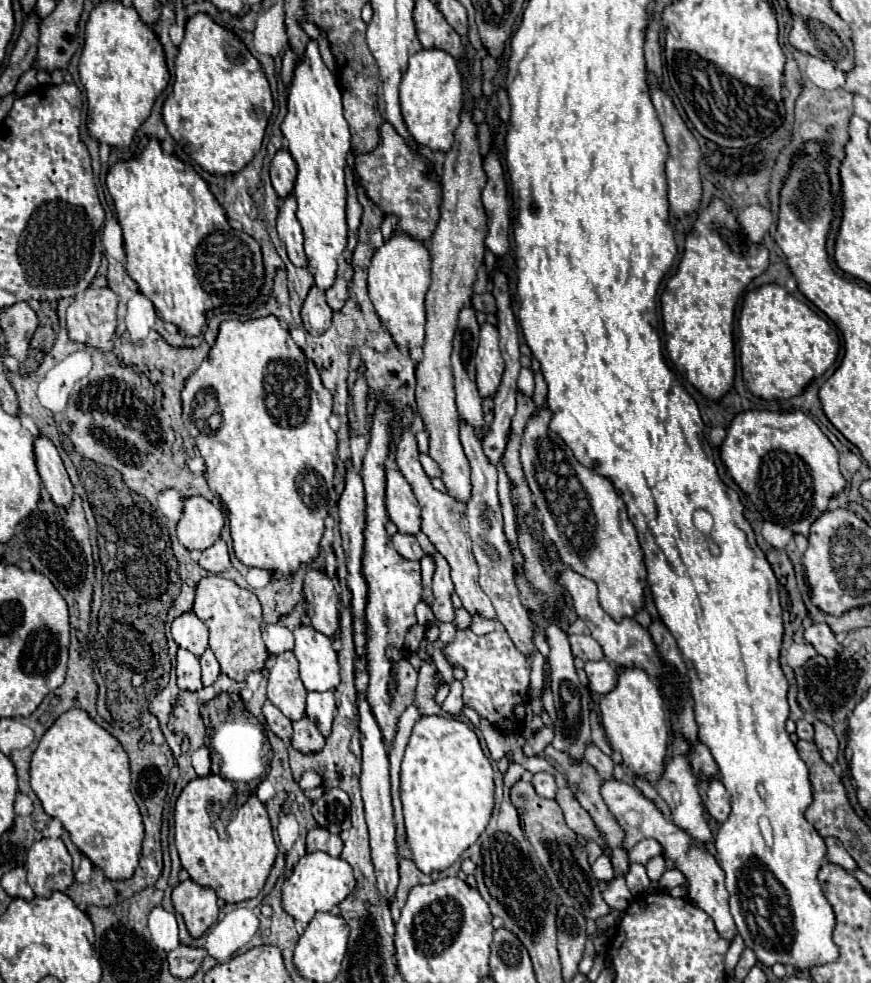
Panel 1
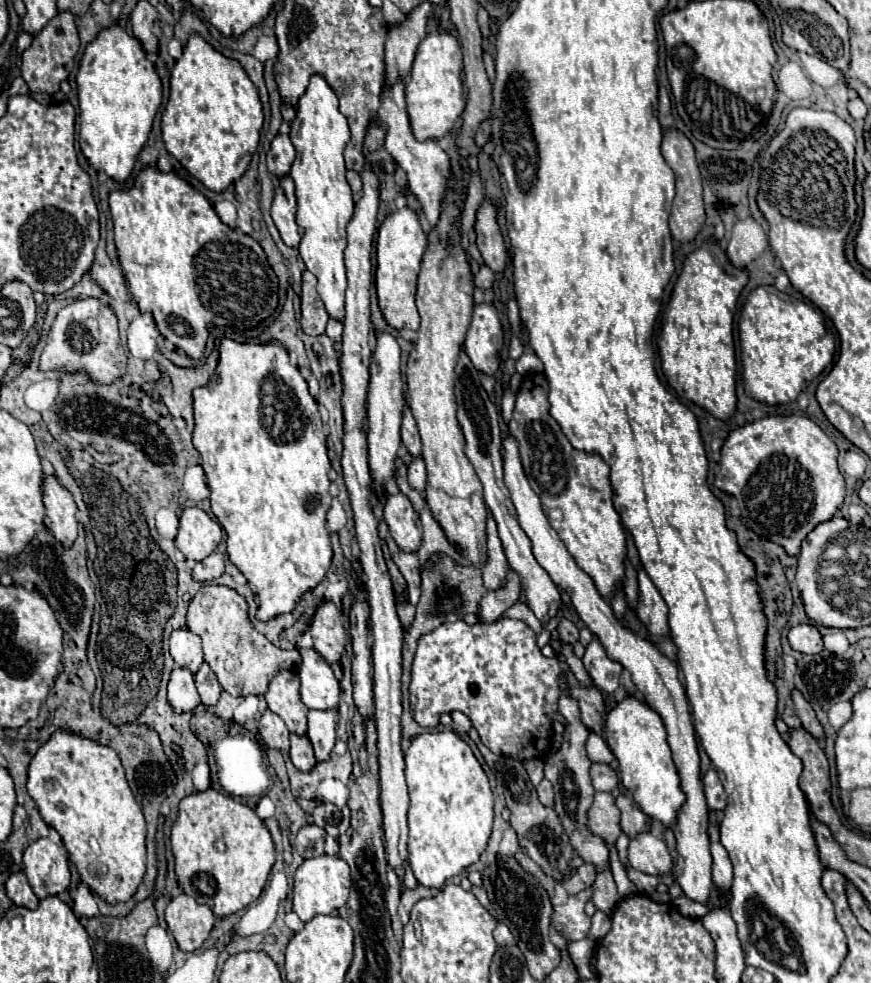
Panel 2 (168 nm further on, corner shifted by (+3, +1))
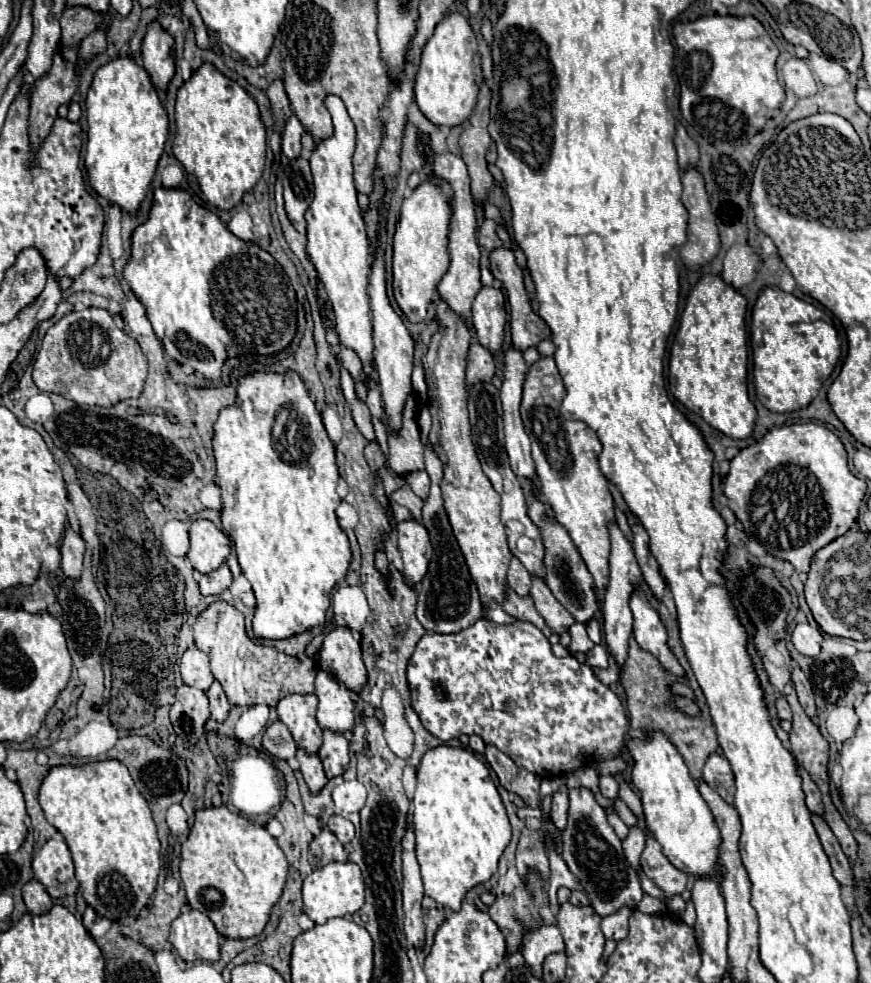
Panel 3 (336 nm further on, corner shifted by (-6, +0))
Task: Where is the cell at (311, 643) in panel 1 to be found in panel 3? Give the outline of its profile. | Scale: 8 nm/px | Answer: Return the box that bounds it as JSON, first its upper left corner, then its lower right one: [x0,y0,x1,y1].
[316,670,354,734]

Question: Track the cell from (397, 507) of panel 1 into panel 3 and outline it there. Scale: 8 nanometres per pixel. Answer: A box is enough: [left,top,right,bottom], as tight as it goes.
[398,518,432,586]

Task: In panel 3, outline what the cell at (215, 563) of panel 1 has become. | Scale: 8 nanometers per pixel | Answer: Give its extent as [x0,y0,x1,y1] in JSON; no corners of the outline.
[200,564,232,596]

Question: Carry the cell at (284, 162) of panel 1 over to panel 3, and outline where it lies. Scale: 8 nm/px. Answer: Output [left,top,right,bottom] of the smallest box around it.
[282,114,304,158]

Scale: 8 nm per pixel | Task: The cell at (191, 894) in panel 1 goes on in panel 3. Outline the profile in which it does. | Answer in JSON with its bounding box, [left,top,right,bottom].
[170,908,220,962]

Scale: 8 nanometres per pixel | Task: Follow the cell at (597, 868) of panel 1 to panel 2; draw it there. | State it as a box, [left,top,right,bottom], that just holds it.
[553,887,593,941]

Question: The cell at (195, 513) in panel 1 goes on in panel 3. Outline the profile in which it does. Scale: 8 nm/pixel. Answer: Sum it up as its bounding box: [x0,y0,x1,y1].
[188,520,230,574]

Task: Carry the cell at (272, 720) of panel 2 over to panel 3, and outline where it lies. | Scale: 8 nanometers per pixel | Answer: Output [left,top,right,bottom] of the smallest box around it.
[262,720,296,760]

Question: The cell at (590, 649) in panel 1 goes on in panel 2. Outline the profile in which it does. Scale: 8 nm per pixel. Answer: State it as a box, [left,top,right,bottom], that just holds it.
[557,619,579,645]

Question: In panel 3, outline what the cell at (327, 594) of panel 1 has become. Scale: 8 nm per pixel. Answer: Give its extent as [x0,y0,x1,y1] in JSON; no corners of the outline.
[318,628,368,692]

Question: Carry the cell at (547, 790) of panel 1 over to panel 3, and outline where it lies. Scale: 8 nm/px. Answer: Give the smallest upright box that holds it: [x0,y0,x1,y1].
[552,790,568,830]

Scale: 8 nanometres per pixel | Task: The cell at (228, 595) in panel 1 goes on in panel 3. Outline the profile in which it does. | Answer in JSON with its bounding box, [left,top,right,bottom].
[194,602,316,706]

